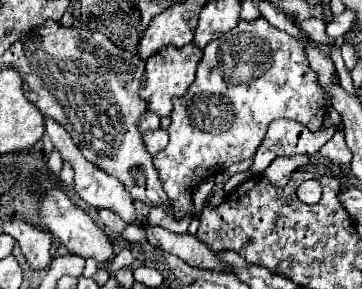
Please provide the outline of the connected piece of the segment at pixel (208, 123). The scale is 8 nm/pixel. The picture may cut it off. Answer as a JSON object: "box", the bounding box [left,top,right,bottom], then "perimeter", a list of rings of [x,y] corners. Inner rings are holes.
{"box":[153,17,327,219],"perimeter":[[[263,17],[253,21],[239,21],[237,27],[211,41],[203,49],[195,81],[191,83],[185,97],[173,101],[171,125],[167,129],[169,145],[153,157],[153,163],[159,171],[159,181],[169,201],[173,203],[175,219],[185,217],[189,211],[193,213],[191,195],[201,181],[207,181],[221,173],[225,167],[255,155],[271,121],[295,119],[297,123],[311,127],[311,131],[317,131],[323,125],[325,113],[327,107],[323,101],[323,91],[317,87],[317,75],[313,75],[313,69],[309,67],[305,47],[285,31],[273,27]]]}

